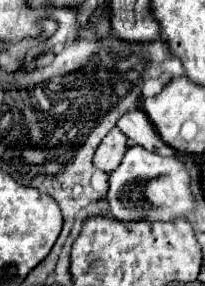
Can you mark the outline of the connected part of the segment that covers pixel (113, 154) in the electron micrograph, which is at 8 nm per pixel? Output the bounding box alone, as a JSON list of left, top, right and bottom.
[93,126,129,172]

